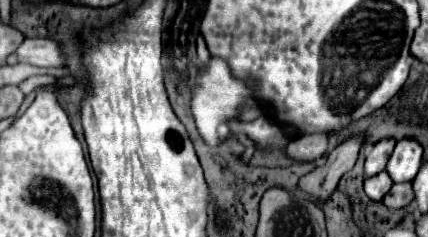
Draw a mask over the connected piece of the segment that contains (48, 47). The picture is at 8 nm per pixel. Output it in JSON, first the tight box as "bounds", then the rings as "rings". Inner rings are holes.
{"bounds":[16,39,66,67],"rings":[[[24,39],[22,45],[16,49],[18,61],[28,63],[28,65],[36,65],[36,67],[64,67],[66,59],[60,51],[58,41],[54,39]]]}

